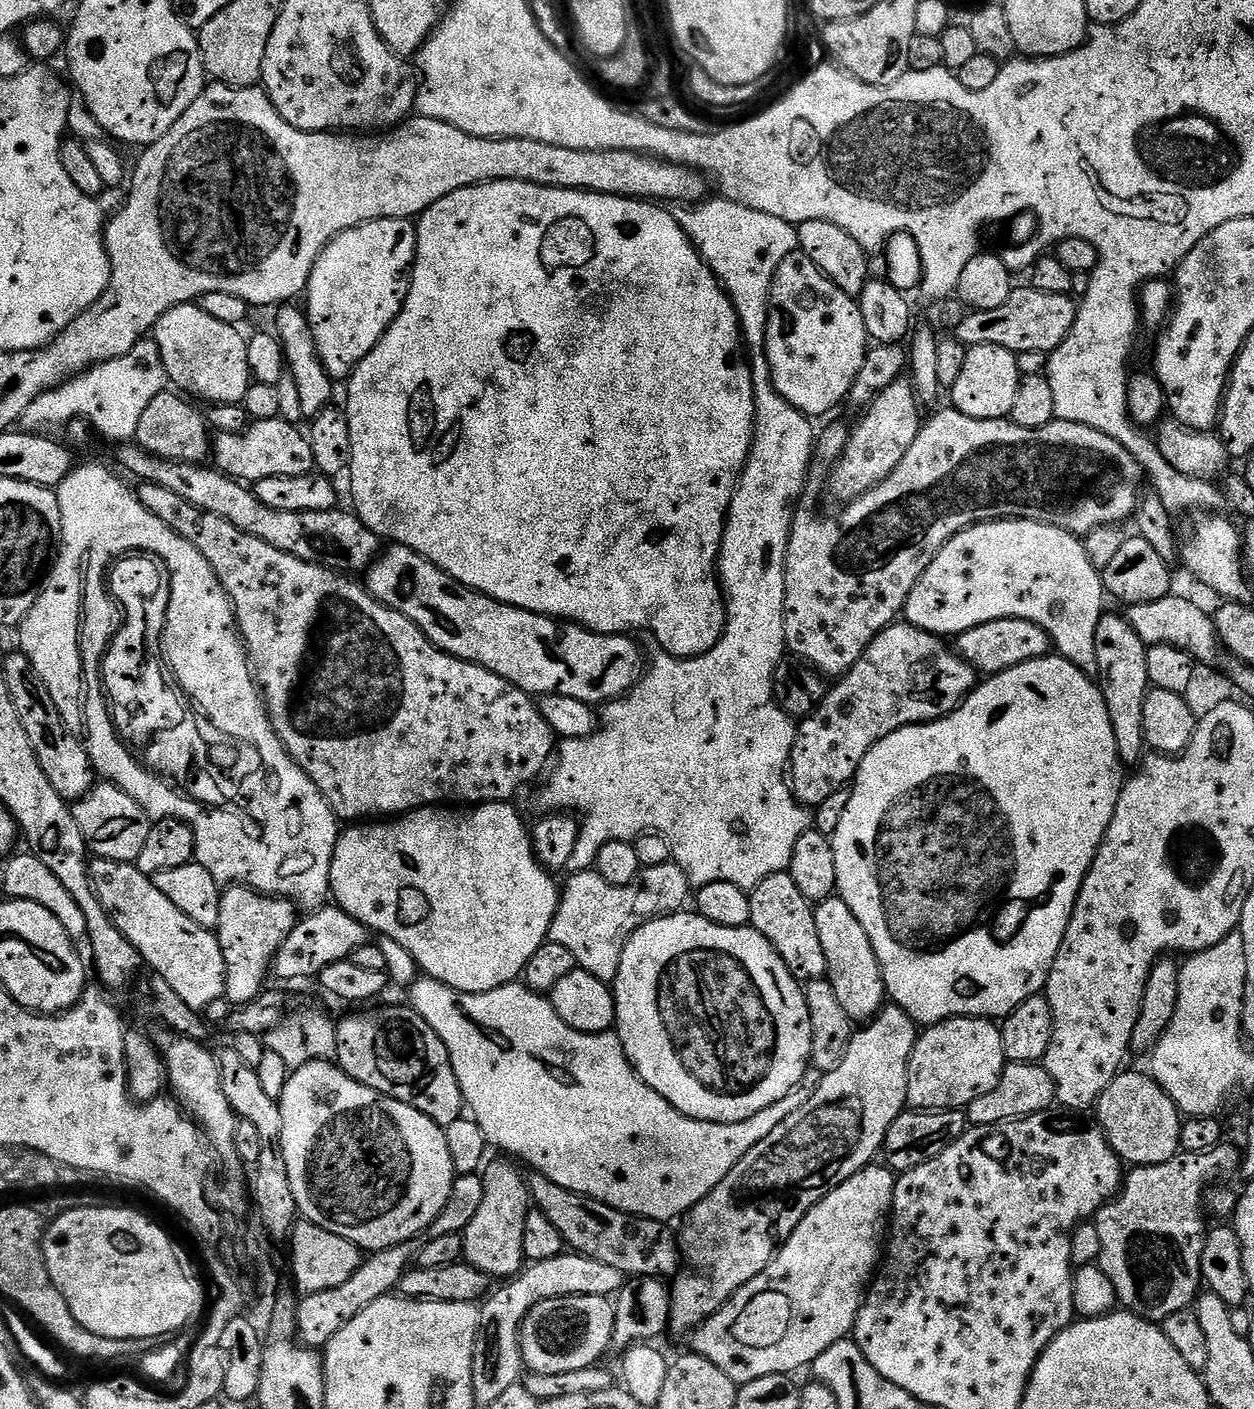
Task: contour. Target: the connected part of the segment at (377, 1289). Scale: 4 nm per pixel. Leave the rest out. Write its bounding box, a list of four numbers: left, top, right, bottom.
[296,1239,422,1349]

